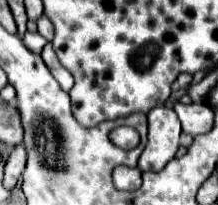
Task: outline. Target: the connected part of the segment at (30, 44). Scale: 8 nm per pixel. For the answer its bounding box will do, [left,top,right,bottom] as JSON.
[23,31,47,55]

